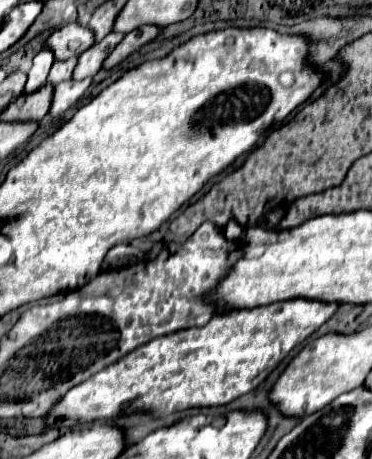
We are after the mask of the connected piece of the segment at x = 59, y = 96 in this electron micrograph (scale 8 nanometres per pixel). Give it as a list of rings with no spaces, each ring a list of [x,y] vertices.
[[[89,78],[81,80],[81,82],[75,82],[75,80],[69,80],[69,82],[61,82],[55,86],[55,92],[53,92],[53,102],[51,102],[51,110],[49,110],[49,116],[61,116],[71,104],[75,104],[83,92],[87,90],[87,86],[91,84]]]

